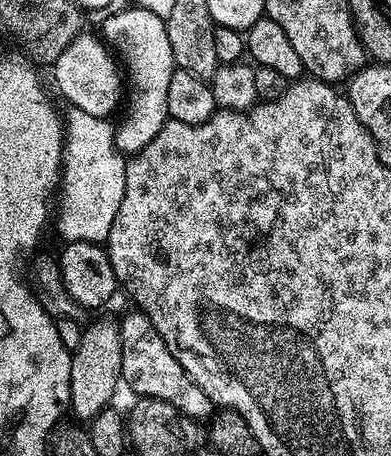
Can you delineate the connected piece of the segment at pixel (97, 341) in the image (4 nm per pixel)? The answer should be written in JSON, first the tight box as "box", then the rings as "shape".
{"box":[70,317,122,419],"shape":[[[104,317],[83,326],[84,334],[76,349],[71,350],[70,399],[71,412],[93,419],[113,404],[112,396],[122,385],[122,335],[119,320]]]}

